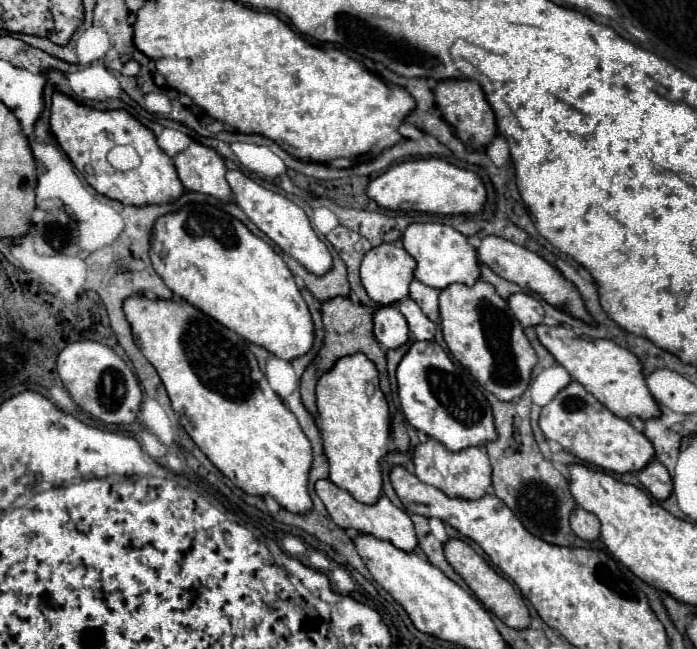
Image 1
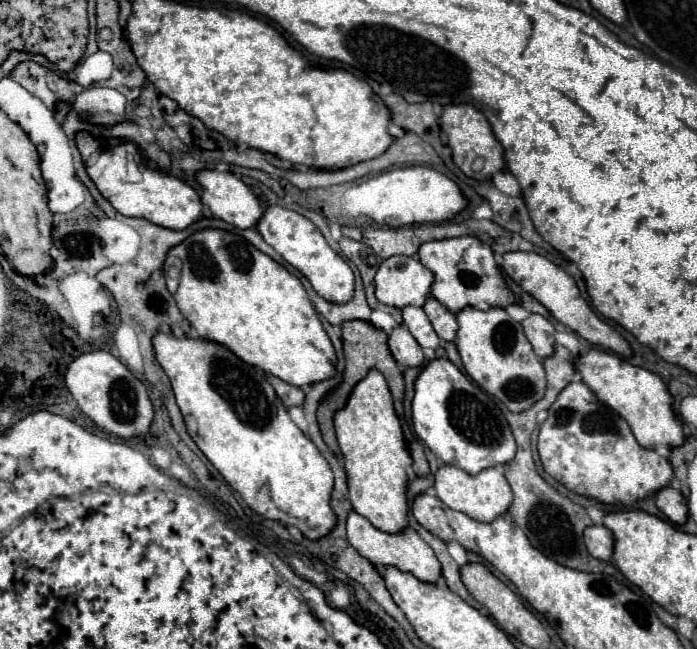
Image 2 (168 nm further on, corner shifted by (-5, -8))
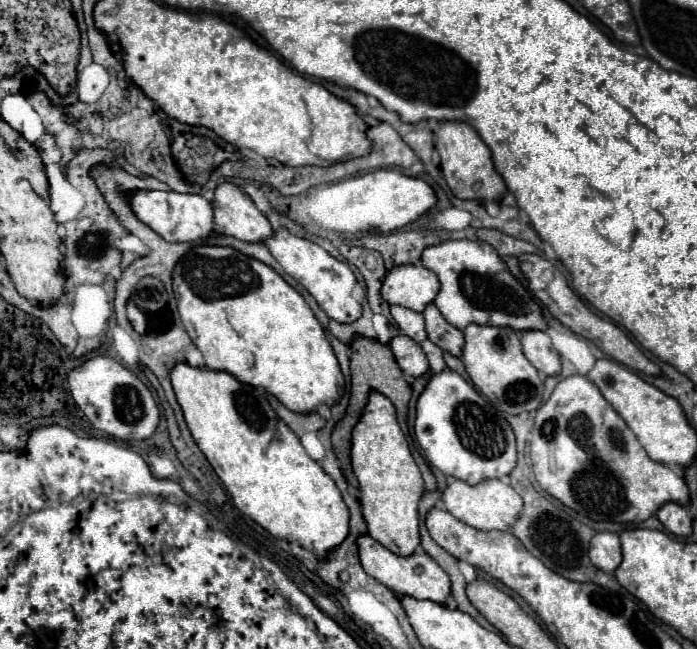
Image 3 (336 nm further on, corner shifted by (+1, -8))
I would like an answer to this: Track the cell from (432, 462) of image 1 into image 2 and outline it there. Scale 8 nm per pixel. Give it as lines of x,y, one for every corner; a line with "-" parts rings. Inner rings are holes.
445,465
435,473
435,493
453,511
461,511
481,523
491,523
497,517
503,517
513,503
513,491
505,479
503,469
499,469
499,467
485,469
473,477
459,467

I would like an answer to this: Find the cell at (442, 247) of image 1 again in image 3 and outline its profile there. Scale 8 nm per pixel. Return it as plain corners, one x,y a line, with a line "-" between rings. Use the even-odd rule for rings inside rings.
451,239
439,245
429,245
421,255
421,263
439,277
441,289
433,303
457,329
465,329
469,323
513,327
515,331
547,327
537,301
509,273
507,265
489,243

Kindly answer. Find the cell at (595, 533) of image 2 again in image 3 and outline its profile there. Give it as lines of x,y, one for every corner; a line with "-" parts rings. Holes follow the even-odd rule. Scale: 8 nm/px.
609,531
595,533
595,537
591,539
591,545
589,545
589,559
597,569
601,569
605,573
613,573
617,569
617,565
621,563
619,535
609,533

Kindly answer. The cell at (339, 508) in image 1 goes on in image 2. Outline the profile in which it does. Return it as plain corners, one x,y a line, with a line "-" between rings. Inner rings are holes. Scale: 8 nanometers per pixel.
349,513
347,539
355,547
355,551
359,551
359,555
363,555
377,569
391,565
391,567
397,567
399,571
415,575
423,583
437,583
437,579
441,577
441,563
439,563
439,559
435,559
435,551
431,551
431,547
413,529
403,529
401,533
389,535
389,533
375,529
359,513

